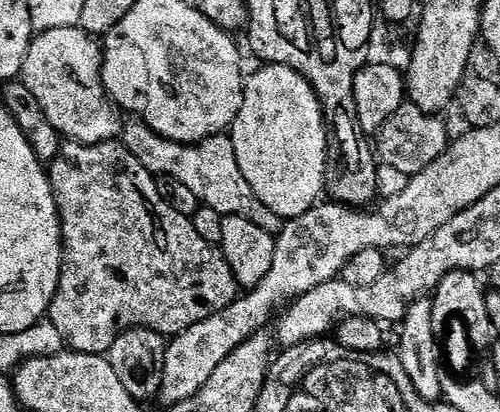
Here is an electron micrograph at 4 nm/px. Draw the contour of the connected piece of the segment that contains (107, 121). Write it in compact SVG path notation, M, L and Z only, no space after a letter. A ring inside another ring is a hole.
M81 26L48 29L35 34L24 57L20 81L36 97L48 121L67 140L93 145L109 143L123 134L123 116L108 98L100 78L103 48Z

